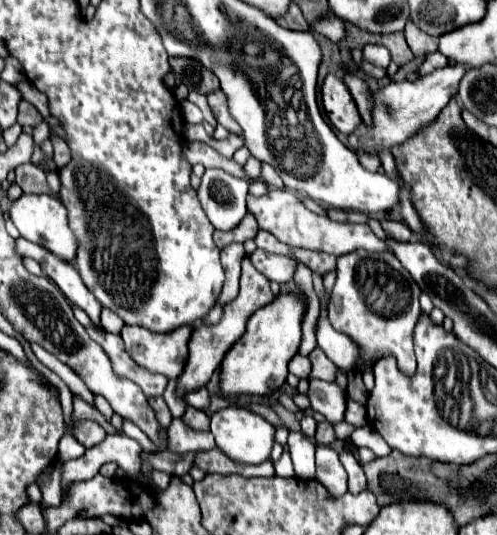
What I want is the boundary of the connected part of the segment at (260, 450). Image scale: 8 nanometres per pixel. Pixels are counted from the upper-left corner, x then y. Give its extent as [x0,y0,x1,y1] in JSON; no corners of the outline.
[211,407,275,463]

